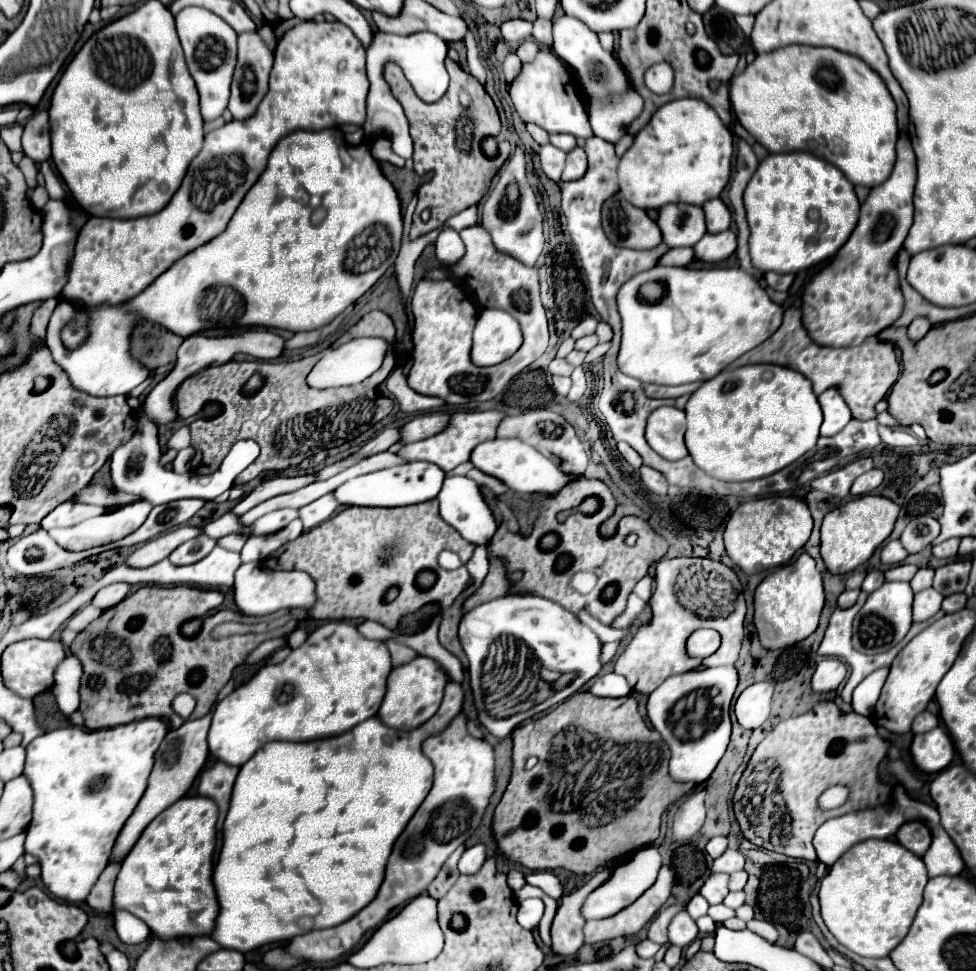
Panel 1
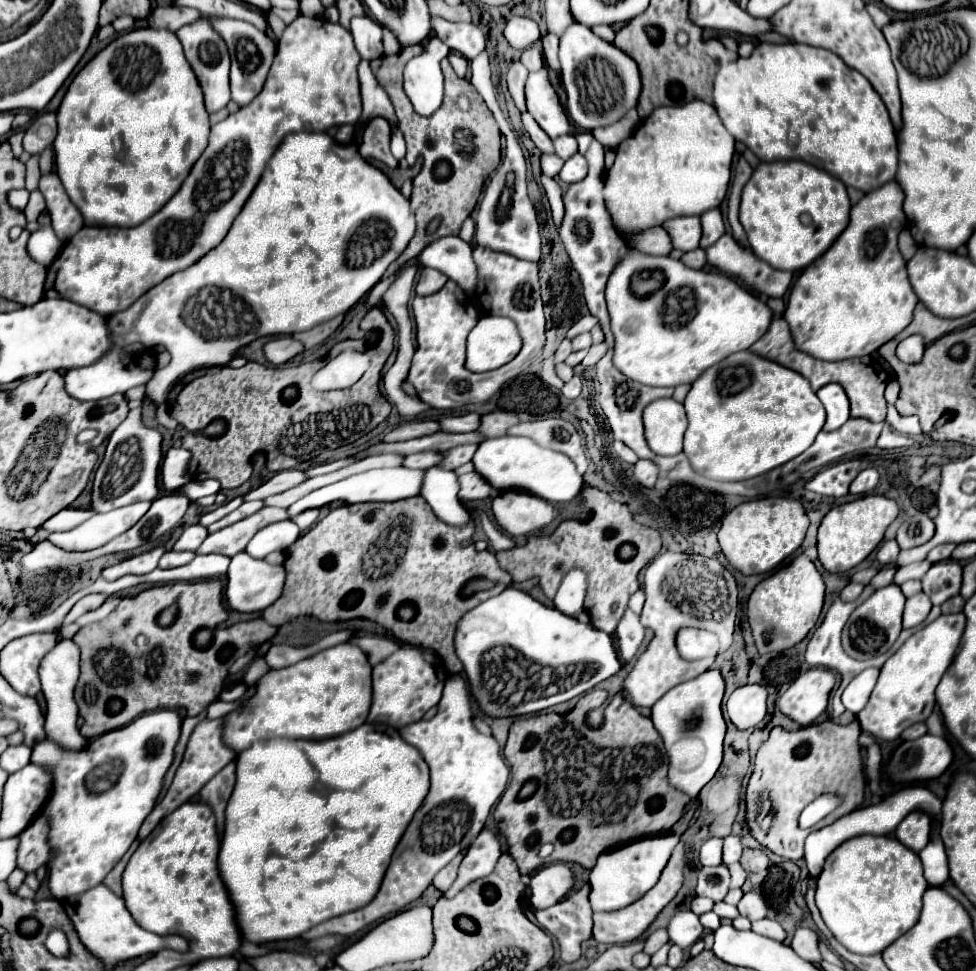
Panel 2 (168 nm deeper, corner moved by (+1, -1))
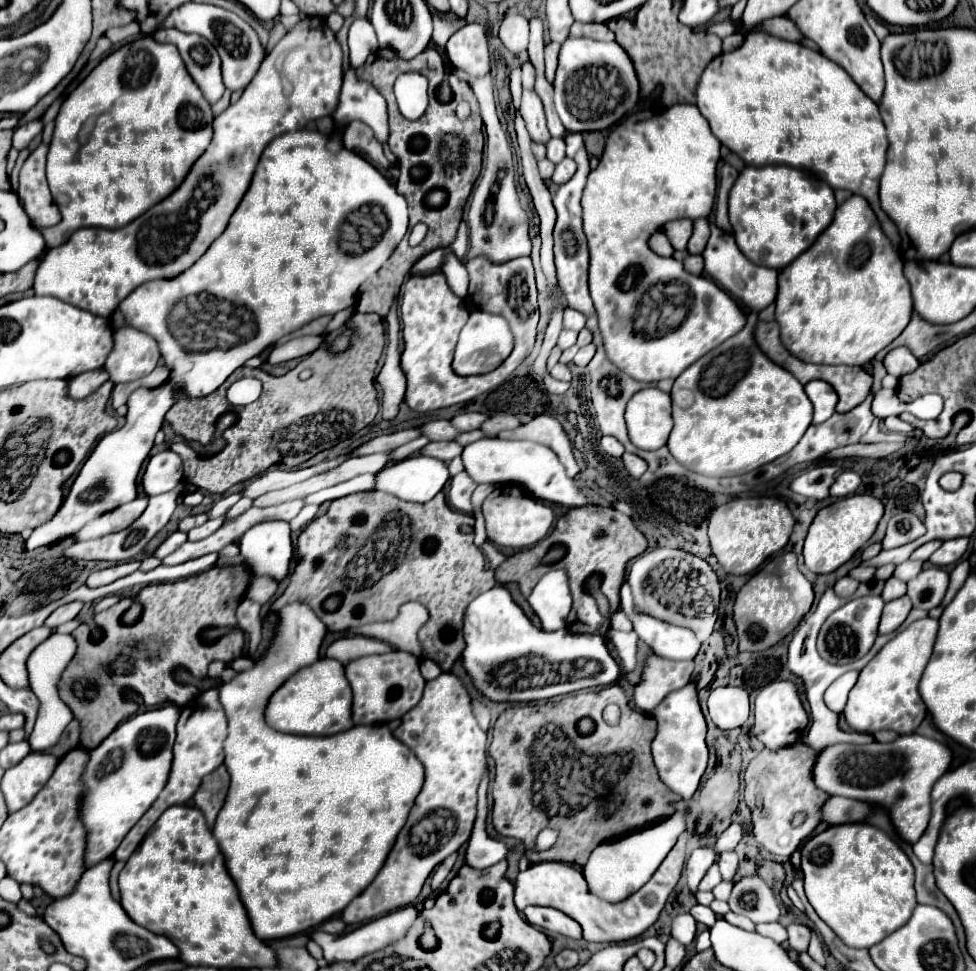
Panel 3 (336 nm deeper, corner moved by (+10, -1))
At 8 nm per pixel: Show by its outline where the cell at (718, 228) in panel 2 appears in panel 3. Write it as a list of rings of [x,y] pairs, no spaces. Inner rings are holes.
[[[696,219],[694,221],[694,233],[688,241],[688,253],[702,253],[704,245],[708,243],[708,237],[710,237],[708,219]]]

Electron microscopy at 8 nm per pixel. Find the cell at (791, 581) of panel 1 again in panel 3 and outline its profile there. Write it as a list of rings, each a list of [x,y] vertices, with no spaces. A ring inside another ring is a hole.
[[[784,553],[762,565],[738,591],[734,621],[738,629],[740,651],[766,651],[796,629],[814,603],[812,583],[800,573],[796,553]]]

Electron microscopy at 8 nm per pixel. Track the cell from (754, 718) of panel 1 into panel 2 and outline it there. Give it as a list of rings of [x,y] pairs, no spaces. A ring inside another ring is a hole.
[[[765,685],[737,687],[727,699],[727,715],[737,729],[751,729],[767,715],[767,689]]]

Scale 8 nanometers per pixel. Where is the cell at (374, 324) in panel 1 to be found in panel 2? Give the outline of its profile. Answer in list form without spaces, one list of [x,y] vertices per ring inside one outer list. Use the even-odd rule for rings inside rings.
[[[379,307],[369,309],[359,327],[363,331],[375,331],[379,339],[375,343],[347,339],[331,349],[331,355],[339,355],[343,349],[357,349],[371,357],[371,367],[365,375],[343,391],[311,389],[311,377],[319,371],[321,361],[303,363],[291,369],[265,367],[249,361],[241,369],[203,369],[181,379],[169,393],[167,405],[169,415],[187,431],[181,445],[193,453],[189,475],[193,479],[217,479],[223,489],[235,489],[251,477],[251,457],[255,453],[265,453],[265,467],[277,473],[311,461],[323,451],[349,445],[385,421],[391,413],[391,403],[381,395],[379,381],[381,369],[393,351],[395,333]],[[289,385],[295,385],[305,397],[285,401],[281,393]]]

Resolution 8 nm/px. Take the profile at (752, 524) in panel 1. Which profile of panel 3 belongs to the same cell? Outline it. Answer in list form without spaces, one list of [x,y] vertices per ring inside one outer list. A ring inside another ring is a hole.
[[[748,497],[734,499],[726,505],[720,505],[710,515],[708,537],[712,543],[712,553],[718,563],[732,575],[750,575],[754,573],[768,557],[782,551],[792,535],[794,517],[788,505],[776,497]]]

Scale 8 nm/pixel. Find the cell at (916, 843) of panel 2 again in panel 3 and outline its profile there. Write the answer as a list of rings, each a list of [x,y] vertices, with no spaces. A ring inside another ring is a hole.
[[[912,733],[900,735],[892,743],[848,745],[838,743],[824,747],[814,765],[814,783],[830,795],[842,795],[860,801],[876,801],[876,805],[888,805],[890,821],[898,837],[914,845],[930,819],[930,789],[940,779],[950,761],[950,749],[936,739]]]

